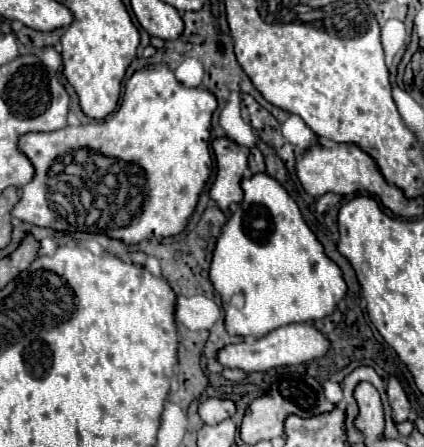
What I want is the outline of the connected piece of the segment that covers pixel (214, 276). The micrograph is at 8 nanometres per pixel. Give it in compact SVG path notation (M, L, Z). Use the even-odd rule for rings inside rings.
M265 173L253 175L253 179L243 181L241 187L243 203L235 207L227 225L223 227L211 261L211 283L223 301L227 333L241 337L263 337L277 327L317 321L333 313L337 303L345 297L347 285L337 263L325 255L323 245L303 221L297 203L275 179Z

